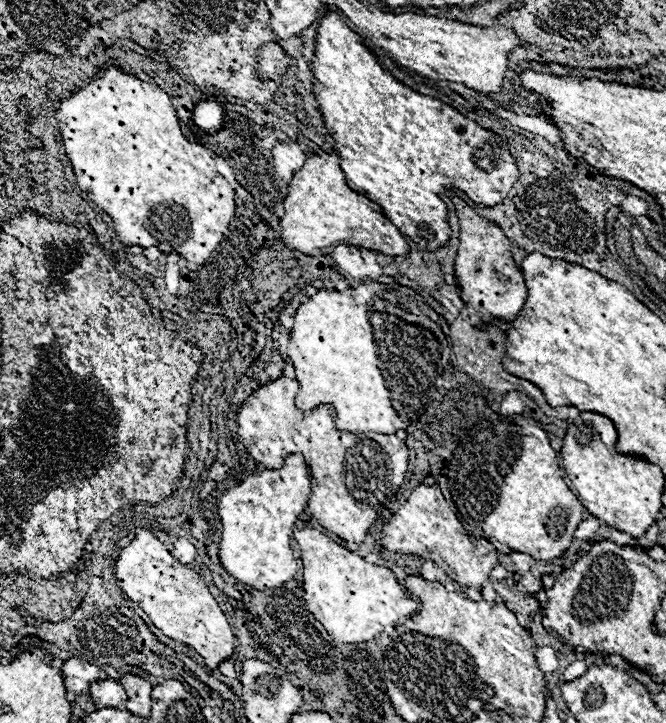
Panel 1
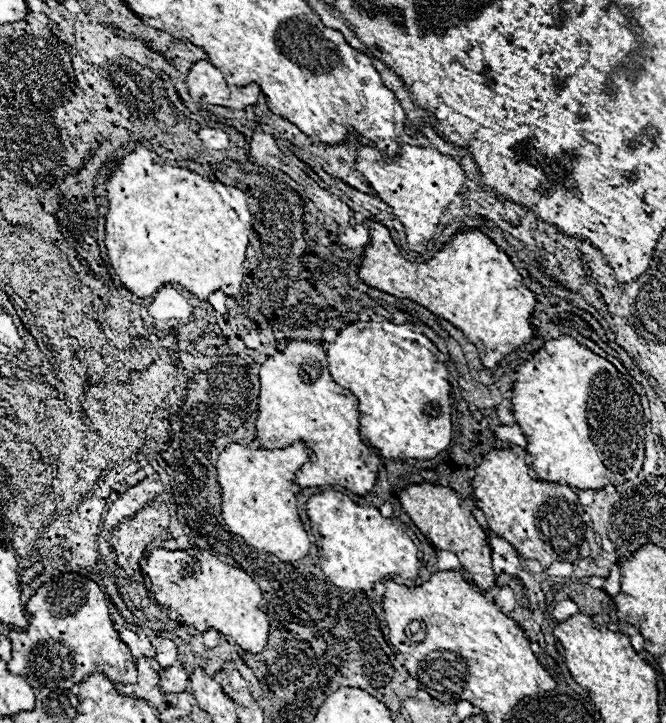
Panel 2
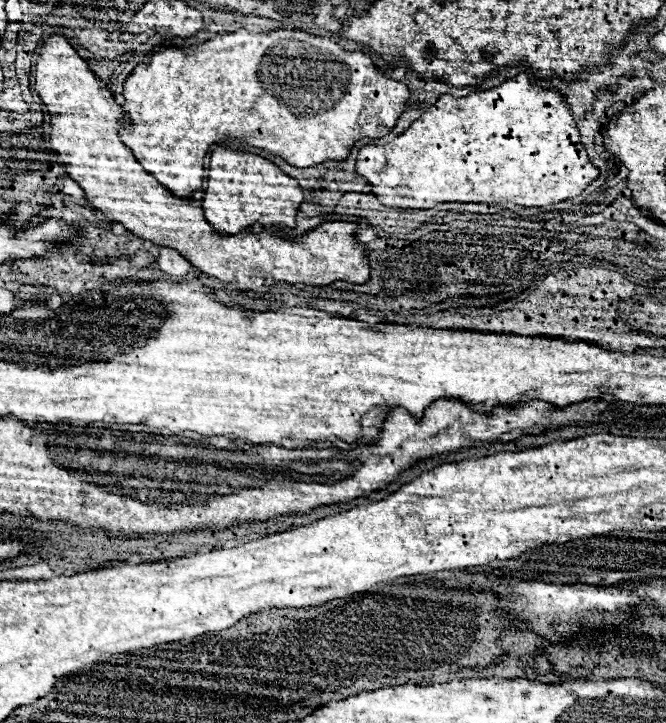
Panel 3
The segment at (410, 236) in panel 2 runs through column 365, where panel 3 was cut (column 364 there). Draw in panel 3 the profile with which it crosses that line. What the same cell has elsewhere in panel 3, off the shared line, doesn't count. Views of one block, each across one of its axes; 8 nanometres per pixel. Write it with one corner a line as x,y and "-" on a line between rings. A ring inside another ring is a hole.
520,72
496,88
470,92
462,98
442,94
434,106
388,144
362,146
356,160
356,172
374,186
374,194
384,206
428,210
438,202
494,204
508,200
526,208
546,206
578,196
594,178
598,178
600,168
586,156
566,96
556,88
546,90
532,84
530,76

